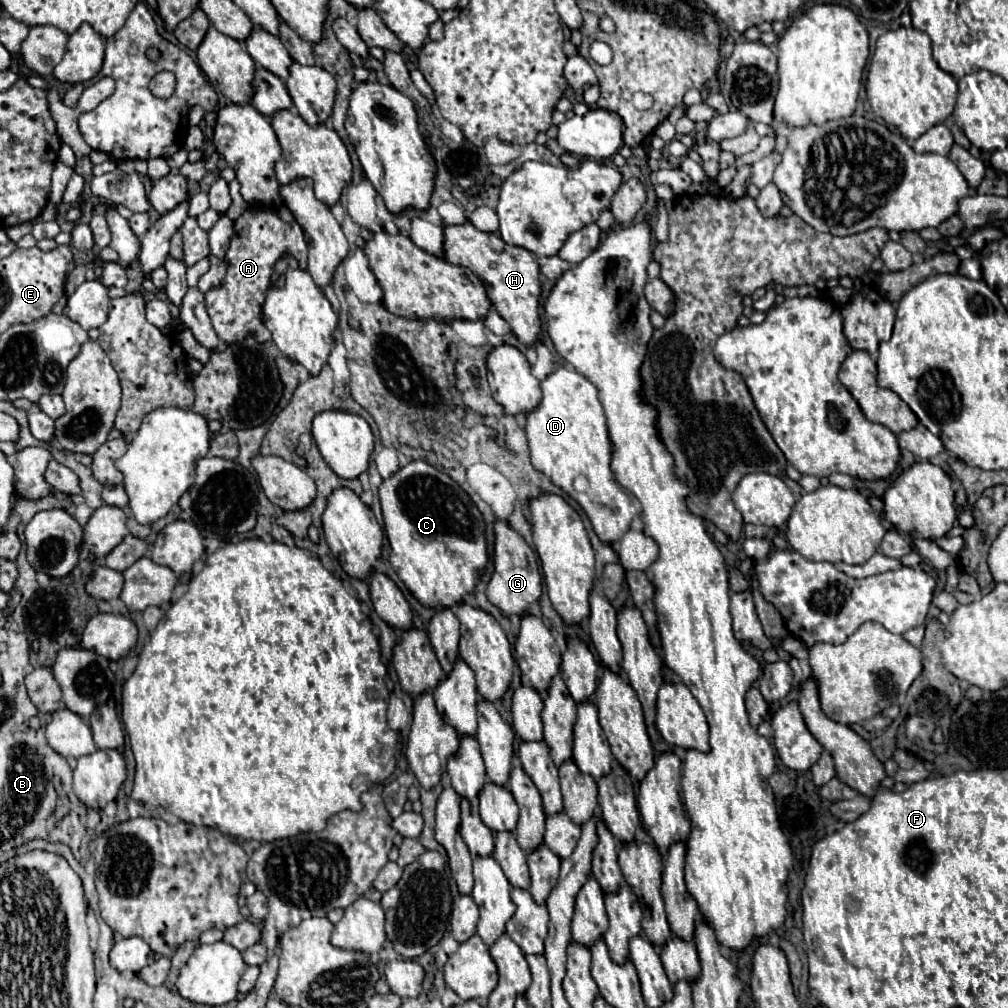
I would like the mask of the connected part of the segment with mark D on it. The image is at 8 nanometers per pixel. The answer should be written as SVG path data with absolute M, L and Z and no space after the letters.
M558 368L540 382L540 388L542 402L526 418L532 466L582 506L596 536L604 544L614 544L628 532L630 522L642 514L642 506L638 498L616 480L610 468L614 448L598 392L590 380L570 368Z

